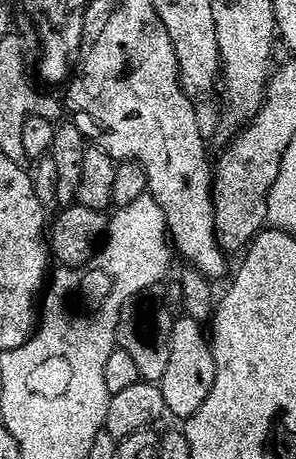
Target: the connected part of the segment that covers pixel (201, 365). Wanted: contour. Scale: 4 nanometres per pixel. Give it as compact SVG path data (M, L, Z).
M179 316L179 321L170 329L168 348L166 351L166 365L160 374L160 384L166 413L169 416L185 419L190 417L204 403L208 391L214 382L214 356L210 350L207 334L202 334L203 326L191 317Z

